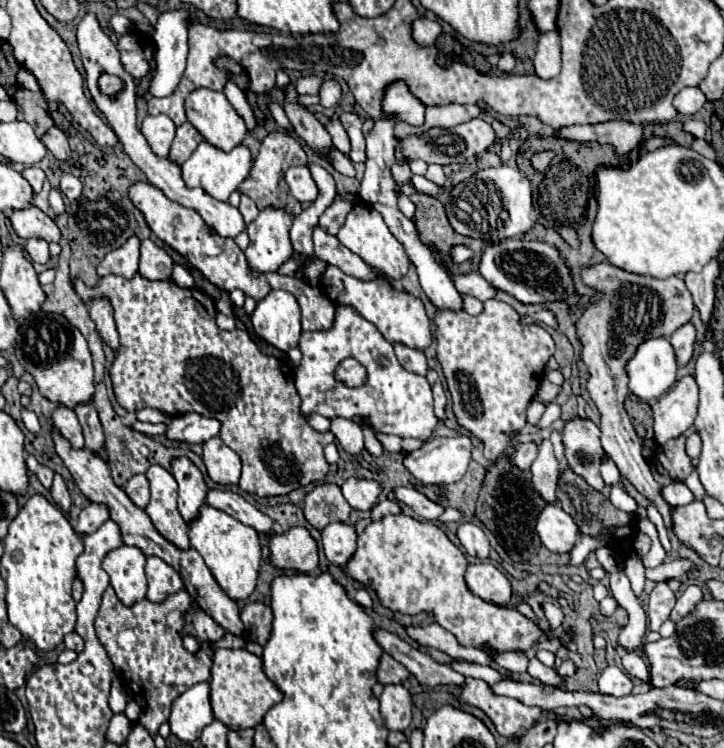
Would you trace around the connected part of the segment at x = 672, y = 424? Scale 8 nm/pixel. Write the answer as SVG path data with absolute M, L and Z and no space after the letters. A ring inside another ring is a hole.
M685 376L661 396L653 406L655 442L665 444L689 430L697 416L697 384L693 376Z

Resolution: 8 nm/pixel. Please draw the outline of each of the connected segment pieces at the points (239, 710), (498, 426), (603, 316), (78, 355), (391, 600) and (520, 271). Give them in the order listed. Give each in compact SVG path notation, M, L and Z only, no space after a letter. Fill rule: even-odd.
M245 648L215 650L209 686L211 686L211 706L215 718L233 730L255 728L257 724L261 724L265 712L283 700L283 692L265 676L263 660Z
M487 300L485 310L479 316L469 316L465 310L439 310L435 314L435 326L437 358L443 366L443 374L453 396L453 412L459 424L473 432L485 444L485 458L495 460L507 450L511 442L511 432L525 426L527 404L533 400L541 384L543 366L553 356L555 342L545 328L541 328L539 324L523 324L517 310L499 300Z
M607 262L583 266L581 280L585 286L601 294L583 308L577 320L577 340L581 342L581 360L589 368L587 390L601 412L599 430L603 450L617 464L619 472L657 506L657 510L665 518L665 526L671 528L669 504L663 500L659 484L651 476L649 464L641 454L641 440L623 406L629 394L629 378L625 372L625 364L633 358L633 352L637 352L637 344L641 344L641 340L651 340L657 336L669 338L677 328L691 320L691 294L679 276L657 280L625 272Z
M39 310L19 326L17 360L35 378L39 392L57 404L75 408L79 402L89 402L93 386L93 364L83 334L63 316Z
M407 514L397 516L385 516L377 522L371 522L361 536L357 538L357 550L351 556L347 564L347 572L361 584L369 584L381 604L393 612L411 614L417 612L429 612L435 616L435 622L441 624L445 630L449 630L461 646L475 646L475 648L491 648L493 652L527 652L531 650L539 638L543 638L543 630L537 628L531 620L521 616L517 610L511 610L507 606L497 606L493 602L485 602L479 596L475 596L467 584L465 584L465 568L467 560L463 552L443 534L441 528L437 528L433 522L421 522Z
M505 240L499 244L491 244L483 252L479 274L497 290L513 294L523 304L539 304L539 302L549 302L549 300L559 300L559 298L565 298L571 306L577 304L565 260L559 256L555 246L549 246L545 242Z

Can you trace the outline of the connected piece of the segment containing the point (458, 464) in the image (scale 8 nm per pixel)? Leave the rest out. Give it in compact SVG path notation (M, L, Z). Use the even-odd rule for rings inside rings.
M453 436L439 446L423 446L405 454L405 468L423 484L453 484L463 478L471 460L471 438Z

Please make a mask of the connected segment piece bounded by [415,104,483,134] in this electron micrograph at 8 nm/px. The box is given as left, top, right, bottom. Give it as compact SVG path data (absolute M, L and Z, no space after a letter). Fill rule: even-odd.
M445 104L445 106L427 106L425 112L425 124L421 128L415 128L415 134L421 134L423 130L431 126L439 128L453 128L461 122L467 122L471 118L477 118L483 110L479 106L465 106L465 104Z

